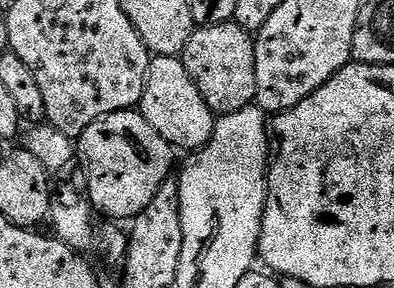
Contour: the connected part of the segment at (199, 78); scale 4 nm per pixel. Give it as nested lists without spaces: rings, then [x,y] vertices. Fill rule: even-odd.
[[[232,21],[197,27],[187,41],[183,52],[187,73],[191,73],[191,81],[195,81],[199,93],[203,93],[203,101],[207,101],[218,116],[235,113],[250,106],[257,98],[253,41],[254,36],[250,32]]]

